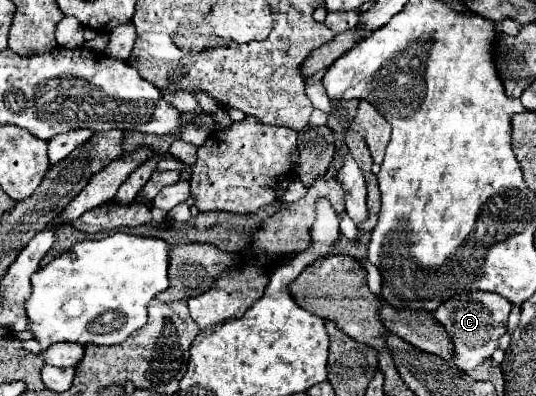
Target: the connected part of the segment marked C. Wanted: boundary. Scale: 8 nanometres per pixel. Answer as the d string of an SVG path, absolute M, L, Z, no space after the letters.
M470 291L470 293L458 293L452 299L444 301L434 317L444 325L444 329L450 333L450 339L454 343L454 363L460 369L472 369L478 363L482 363L482 353L492 353L496 349L496 341L506 331L506 321L510 315L510 301L486 291Z

